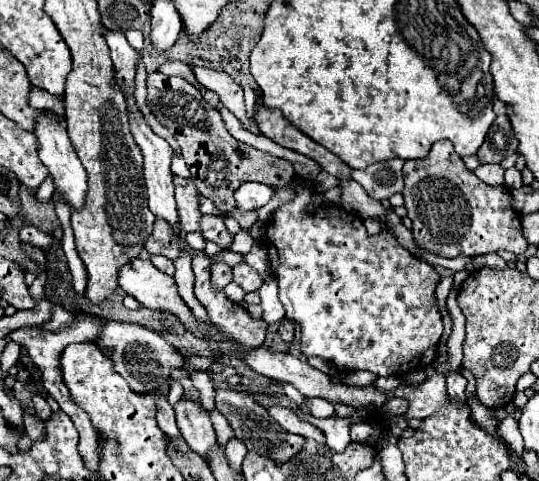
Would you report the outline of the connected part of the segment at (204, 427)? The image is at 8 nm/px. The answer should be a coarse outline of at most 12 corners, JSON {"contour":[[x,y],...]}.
{"contour":[[187,394],[177,428],[201,456],[217,442],[209,412]]}

